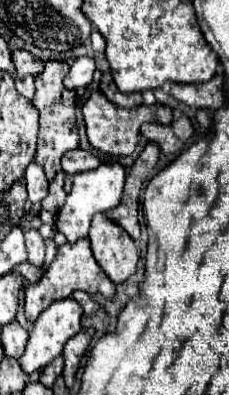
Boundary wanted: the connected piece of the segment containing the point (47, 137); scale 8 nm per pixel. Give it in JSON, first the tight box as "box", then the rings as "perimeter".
{"box":[32,60,78,180],"perimeter":[[[48,60],[46,68],[42,74],[34,76],[36,78],[36,92],[32,98],[32,106],[40,112],[40,136],[38,136],[38,152],[34,162],[40,164],[46,170],[48,180],[54,180],[60,168],[60,158],[64,152],[78,148],[78,128],[76,128],[76,104],[78,104],[78,94],[76,90],[68,90],[64,86],[64,76],[68,74],[68,64],[62,60]]]}

